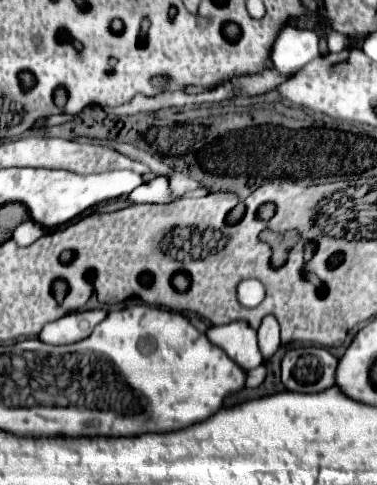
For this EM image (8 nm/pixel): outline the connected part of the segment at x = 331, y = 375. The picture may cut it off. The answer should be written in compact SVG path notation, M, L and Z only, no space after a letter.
M297 347L281 359L281 383L289 391L319 393L335 385L337 359L323 347Z

